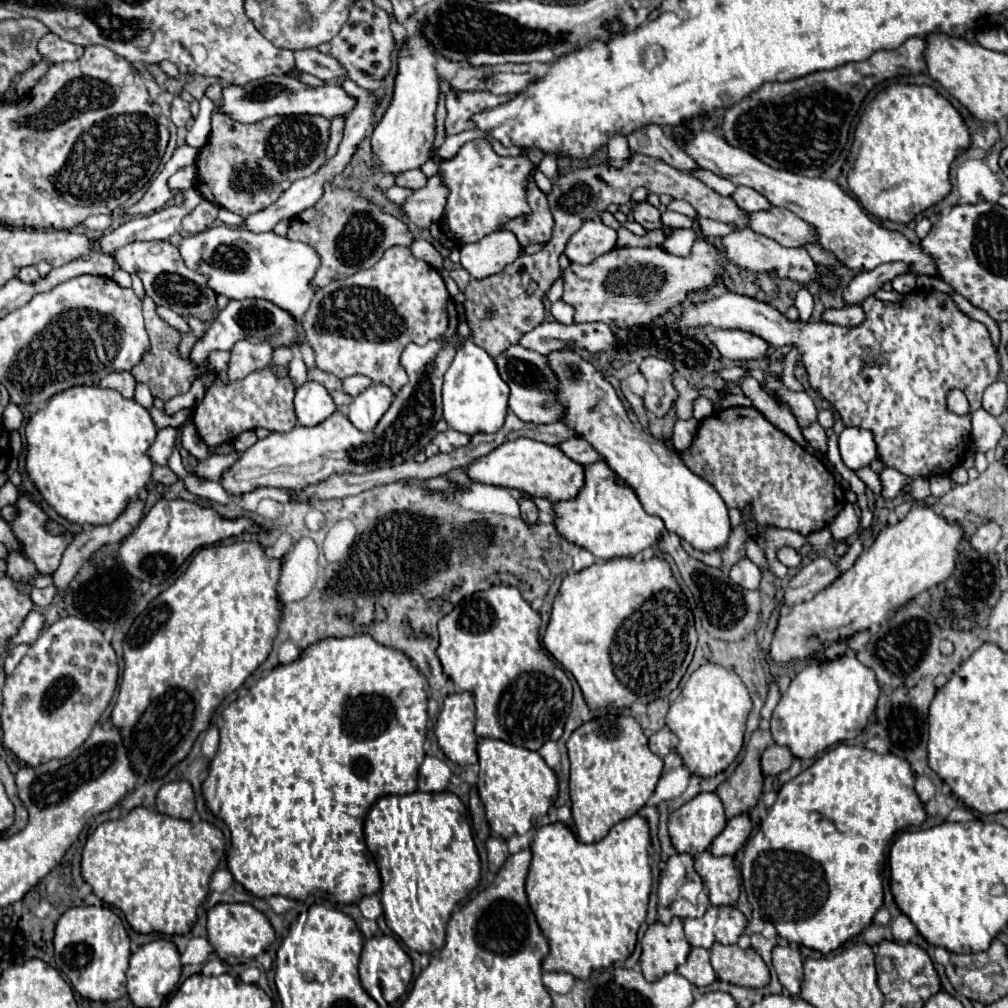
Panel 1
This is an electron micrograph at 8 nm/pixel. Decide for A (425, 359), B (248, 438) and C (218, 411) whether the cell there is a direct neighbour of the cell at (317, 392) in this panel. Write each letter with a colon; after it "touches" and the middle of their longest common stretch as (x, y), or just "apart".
A: touches (320, 422)
B: apart
C: touches (294, 406)

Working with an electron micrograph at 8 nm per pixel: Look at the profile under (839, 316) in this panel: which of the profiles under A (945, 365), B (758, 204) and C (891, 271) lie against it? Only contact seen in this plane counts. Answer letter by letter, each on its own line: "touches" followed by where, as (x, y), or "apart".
A: touches (848, 326)
B: apart
C: touches (852, 304)

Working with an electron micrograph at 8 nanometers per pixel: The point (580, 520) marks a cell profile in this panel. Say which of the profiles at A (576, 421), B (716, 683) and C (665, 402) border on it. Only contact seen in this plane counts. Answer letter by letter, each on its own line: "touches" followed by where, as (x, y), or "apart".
A: touches (635, 494)
B: apart
C: apart

